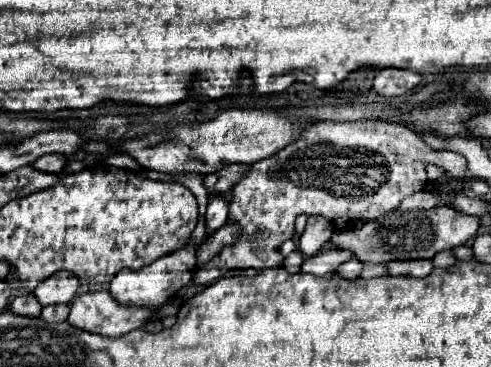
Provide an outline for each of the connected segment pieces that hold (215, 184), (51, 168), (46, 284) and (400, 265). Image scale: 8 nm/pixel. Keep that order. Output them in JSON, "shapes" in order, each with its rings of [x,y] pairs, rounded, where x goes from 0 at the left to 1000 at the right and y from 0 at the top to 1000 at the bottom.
{"shapes":[[[[462,447],[450,463],[442,463],[434,474],[422,474],[418,507],[422,507],[422,518],[442,518],[442,523],[458,529],[475,512],[475,501],[483,490],[491,490],[499,480],[503,458],[511,458],[511,452],[507,447]]],[[[92,420],[84,431],[75,431],[67,441],[67,458],[84,463],[84,469],[108,469],[108,474],[124,474],[128,458],[136,447],[136,425],[124,420]]],[[[116,741],[71,785],[71,807],[88,834],[141,828],[153,812],[157,785],[161,785],[157,752],[149,752],[145,741]]],[[[796,708],[796,719],[784,719],[796,752],[841,752],[841,757],[866,757],[882,719],[878,708]]]]}

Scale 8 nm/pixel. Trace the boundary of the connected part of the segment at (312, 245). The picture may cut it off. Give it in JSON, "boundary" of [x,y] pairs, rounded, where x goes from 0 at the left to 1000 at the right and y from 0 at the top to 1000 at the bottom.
{"boundary":[[[642,583],[629,589],[625,616],[609,654],[613,687],[625,698],[642,698],[658,676],[658,665],[670,659],[674,638],[678,638],[678,616],[662,589],[642,589]]]}

